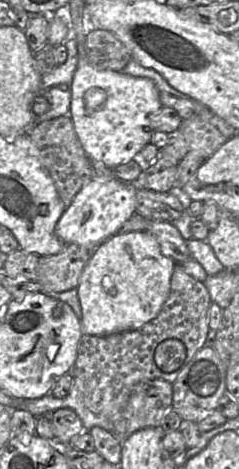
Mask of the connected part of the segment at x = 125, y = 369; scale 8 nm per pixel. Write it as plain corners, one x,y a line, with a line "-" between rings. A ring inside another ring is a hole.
177,264
169,296
154,320
141,329
110,336
83,334
72,376
82,381
86,406
114,423
138,383
153,379
174,383
195,354
206,346
211,304
204,283
186,273
182,264

